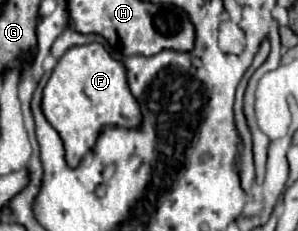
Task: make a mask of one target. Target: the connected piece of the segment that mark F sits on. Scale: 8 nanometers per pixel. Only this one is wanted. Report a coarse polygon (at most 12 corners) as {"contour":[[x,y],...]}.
{"contour":[[71,47],[41,111],[79,165],[103,125],[137,127],[125,65]]}

